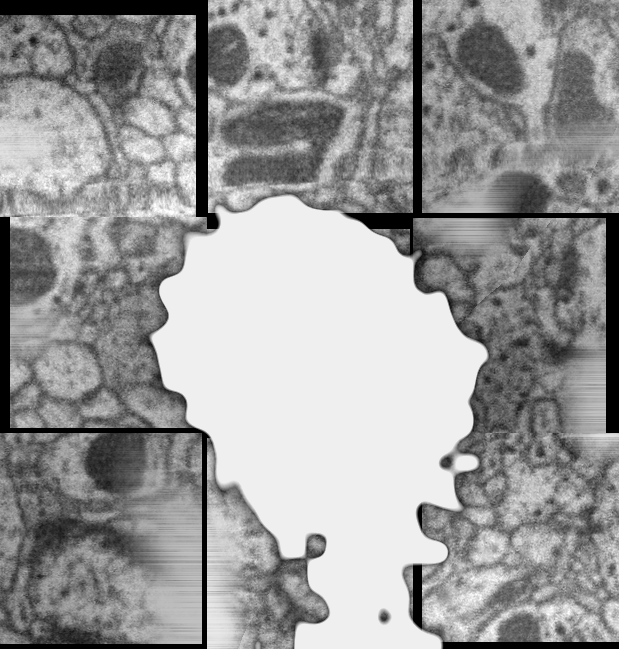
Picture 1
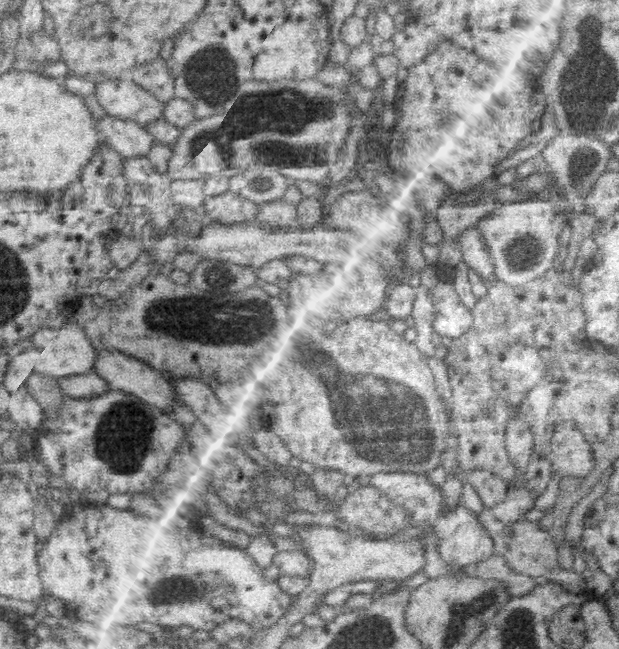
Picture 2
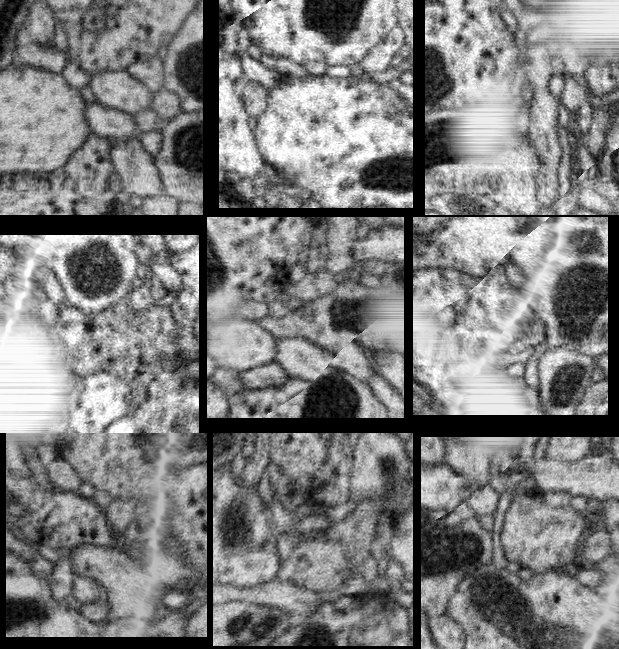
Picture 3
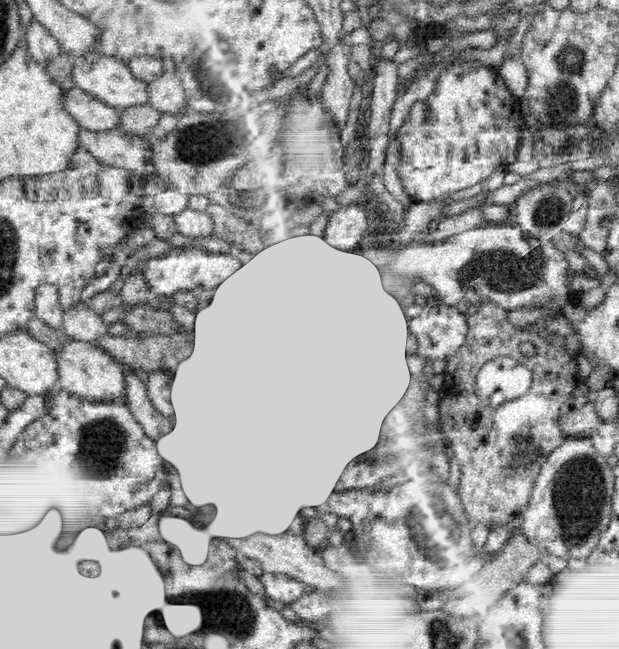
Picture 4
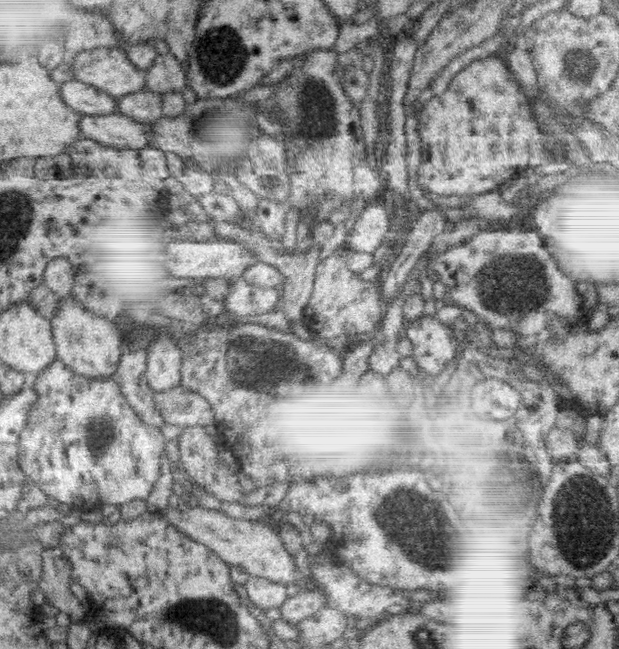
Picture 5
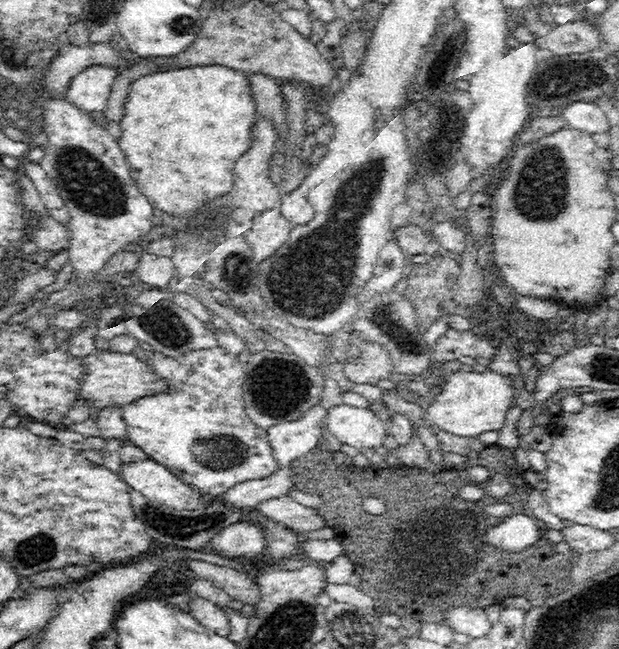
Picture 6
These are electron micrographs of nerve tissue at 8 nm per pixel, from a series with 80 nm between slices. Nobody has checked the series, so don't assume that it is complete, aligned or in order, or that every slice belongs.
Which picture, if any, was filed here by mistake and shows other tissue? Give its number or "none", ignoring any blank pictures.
6

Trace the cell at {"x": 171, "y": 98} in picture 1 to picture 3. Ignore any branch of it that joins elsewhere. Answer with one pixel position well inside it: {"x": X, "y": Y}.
{"x": 151, "y": 73}

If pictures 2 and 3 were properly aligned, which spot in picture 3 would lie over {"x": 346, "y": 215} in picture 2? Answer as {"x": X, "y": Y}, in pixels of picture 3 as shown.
{"x": 559, "y": 442}

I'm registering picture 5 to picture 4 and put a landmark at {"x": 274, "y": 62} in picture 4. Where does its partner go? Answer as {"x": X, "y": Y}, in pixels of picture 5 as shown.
{"x": 284, "y": 51}

